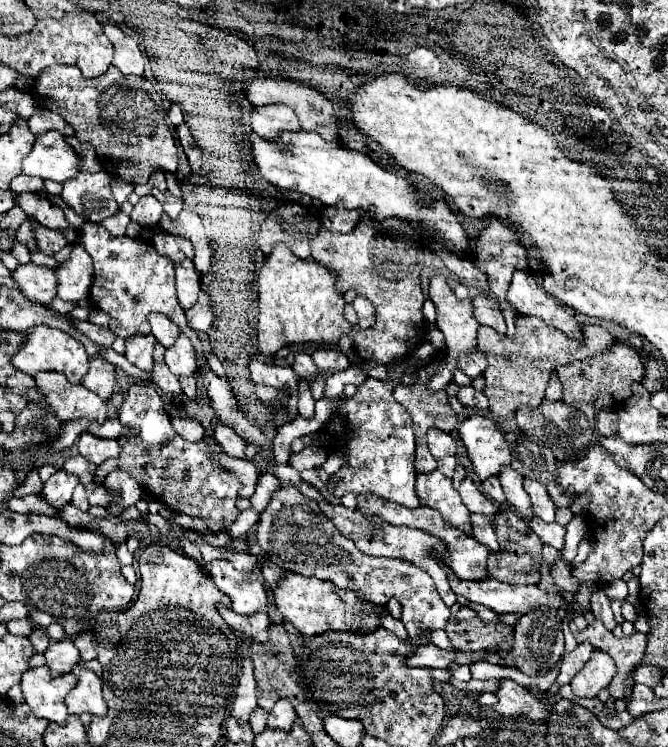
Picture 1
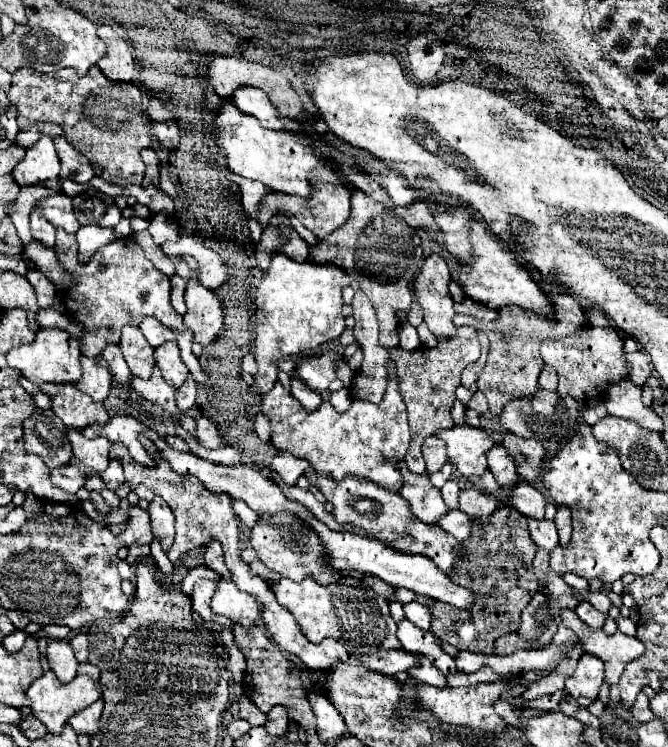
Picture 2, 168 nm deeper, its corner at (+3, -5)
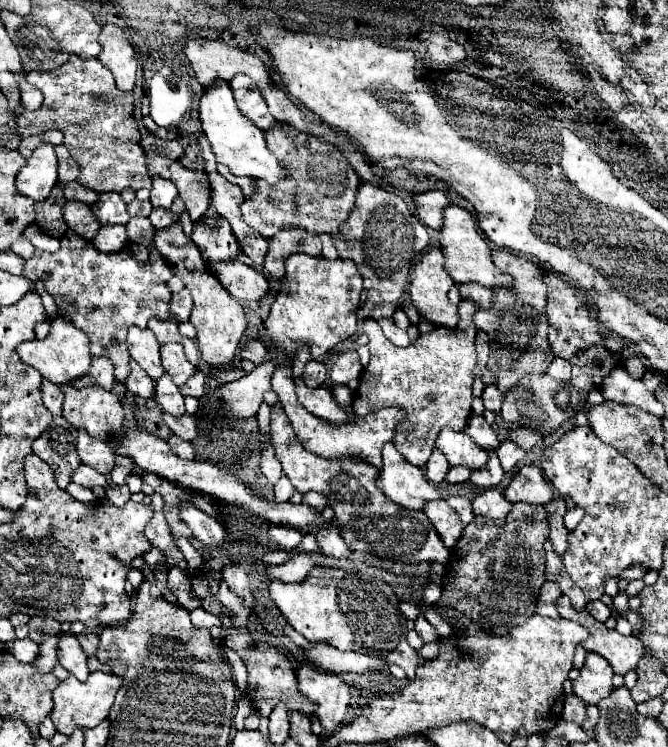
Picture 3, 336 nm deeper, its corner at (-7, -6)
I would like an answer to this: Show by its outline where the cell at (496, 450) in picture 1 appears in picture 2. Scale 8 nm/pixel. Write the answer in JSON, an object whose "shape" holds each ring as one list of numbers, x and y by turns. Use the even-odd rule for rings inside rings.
{"shape":[[464,424,452,430,442,430,438,436,446,442,448,460,462,476,482,476,488,470,486,452,494,446,494,442,482,428]]}

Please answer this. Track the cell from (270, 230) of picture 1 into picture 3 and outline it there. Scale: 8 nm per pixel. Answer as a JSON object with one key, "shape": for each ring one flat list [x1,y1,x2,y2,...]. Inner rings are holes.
{"shape":[[284,229,270,237,270,247,266,253,266,271,274,279,284,277,284,259,294,253,306,253,318,257,322,251,322,243,318,235,310,235,302,229]]}

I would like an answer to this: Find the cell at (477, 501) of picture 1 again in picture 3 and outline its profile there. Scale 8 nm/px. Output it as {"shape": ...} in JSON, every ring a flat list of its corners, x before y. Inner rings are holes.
{"shape":[[486,489,472,501,474,515,484,515,490,519,504,519,512,509,512,503,498,489]]}

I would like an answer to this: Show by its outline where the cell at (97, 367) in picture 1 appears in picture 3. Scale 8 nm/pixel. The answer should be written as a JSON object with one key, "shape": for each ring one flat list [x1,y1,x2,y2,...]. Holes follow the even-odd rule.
{"shape":[[94,357,88,375,74,379,72,385,76,389,86,387,86,385,98,385,98,387,110,391,112,385,114,385,114,365,112,365,112,361,106,359,106,357]]}

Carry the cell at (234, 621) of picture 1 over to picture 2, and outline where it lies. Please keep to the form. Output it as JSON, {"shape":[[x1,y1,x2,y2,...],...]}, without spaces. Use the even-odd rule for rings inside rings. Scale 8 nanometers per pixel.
{"shape":[[224,580,218,582,218,590,212,598,212,612,226,616,244,628,256,626,256,620,260,618,260,606,256,604,256,598,240,592,236,584]]}

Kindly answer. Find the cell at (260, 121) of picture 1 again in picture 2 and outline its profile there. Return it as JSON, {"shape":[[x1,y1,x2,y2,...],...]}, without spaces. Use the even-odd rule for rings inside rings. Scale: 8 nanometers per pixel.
{"shape":[[252,86,238,88,232,100,240,108,240,112,248,112,250,116,256,116,260,124,266,124,272,130,284,130,284,122,280,120,276,106,268,100,268,96,262,90,256,90]]}

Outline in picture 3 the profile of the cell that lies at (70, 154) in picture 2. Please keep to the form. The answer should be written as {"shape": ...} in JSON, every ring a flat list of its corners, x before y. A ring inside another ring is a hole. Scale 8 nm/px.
{"shape":[[58,145,56,149,56,157,58,157,58,181,60,183,70,183,76,181,80,175,80,167,78,163,70,157,68,149,64,145]]}

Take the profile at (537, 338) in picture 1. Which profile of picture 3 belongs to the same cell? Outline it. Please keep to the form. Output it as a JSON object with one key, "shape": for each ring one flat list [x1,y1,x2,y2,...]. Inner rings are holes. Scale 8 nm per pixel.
{"shape":[[492,249,490,255,494,257,494,265,498,265,502,273,514,277,514,289,494,289,492,307,478,311,474,315,474,323,490,339,488,369,498,379,496,387,502,393,508,393,508,389,516,385,516,381,524,375,544,373,554,359,546,339,546,285,542,283,544,271,532,261,504,249]]}

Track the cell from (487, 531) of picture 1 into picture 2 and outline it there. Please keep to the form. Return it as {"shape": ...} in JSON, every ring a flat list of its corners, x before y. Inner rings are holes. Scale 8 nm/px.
{"shape":[[450,510,446,516,440,518,438,524,460,542,472,538,472,520,460,510]]}

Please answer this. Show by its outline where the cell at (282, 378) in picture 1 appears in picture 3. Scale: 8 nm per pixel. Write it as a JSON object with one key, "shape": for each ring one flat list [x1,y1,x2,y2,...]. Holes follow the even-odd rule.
{"shape":[[258,339,248,341,248,343,240,349,240,357,242,357,242,359,250,359,252,363,262,361,264,355,266,355,266,347,264,347,264,343,258,341]]}

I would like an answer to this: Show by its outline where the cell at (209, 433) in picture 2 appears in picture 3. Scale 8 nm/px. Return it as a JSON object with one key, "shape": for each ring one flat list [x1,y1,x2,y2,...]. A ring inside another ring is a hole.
{"shape":[[162,413,162,417,164,417,164,423,172,429,172,433,176,433,178,437,182,437,184,441,194,441,194,439,198,439,198,421,196,421,196,417,194,415,182,415,180,419,176,419,176,417,170,417,170,415,166,415,166,413]]}

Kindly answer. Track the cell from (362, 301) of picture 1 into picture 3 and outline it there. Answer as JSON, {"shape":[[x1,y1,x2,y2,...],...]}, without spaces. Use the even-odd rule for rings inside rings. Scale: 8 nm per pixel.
{"shape":[[471,299,462,300,458,304,460,323,454,329,446,331,444,327,436,327,434,331,420,335,408,347,396,347,392,341,388,341,378,321,374,319,366,319,362,325,362,331,370,337,368,347,372,357,360,377,360,385,354,395,354,415,364,417,366,413,378,411,382,407,402,409,406,420,398,424,392,443,402,453,402,457,416,467,426,465,442,427,462,431,470,419,472,381,478,373,474,351,478,329,472,319,478,309,474,308,476,305],[460,331,474,339,464,337]]}

